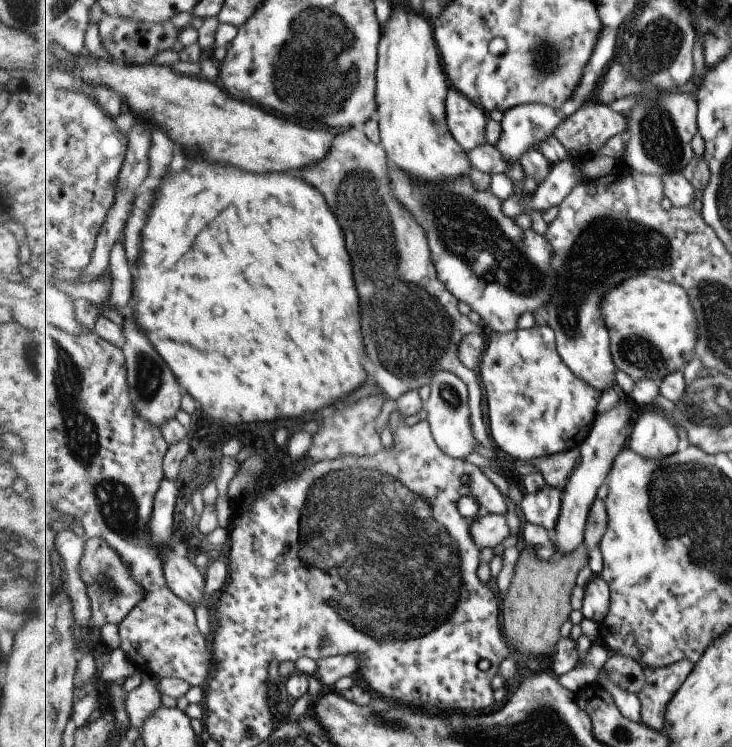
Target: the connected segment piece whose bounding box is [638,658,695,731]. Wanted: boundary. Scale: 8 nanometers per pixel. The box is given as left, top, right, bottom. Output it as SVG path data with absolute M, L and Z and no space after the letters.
M683 658L670 666L643 670L645 688L638 695L643 723L657 731L665 730L668 707L694 669L693 660Z

